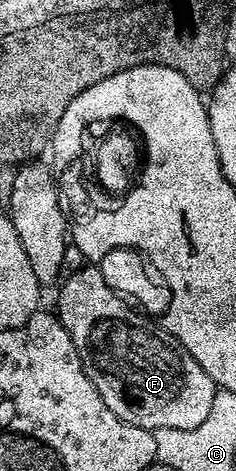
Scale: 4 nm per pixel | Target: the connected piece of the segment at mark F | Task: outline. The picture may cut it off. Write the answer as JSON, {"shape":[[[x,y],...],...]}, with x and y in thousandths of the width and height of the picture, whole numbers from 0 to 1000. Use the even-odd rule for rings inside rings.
{"shape":[[[364,558],[335,575],[288,582],[254,605],[237,671],[258,675],[267,694],[301,711],[301,728],[318,728],[360,794],[386,813],[403,813],[403,830],[436,839],[436,856],[453,856],[453,864],[470,864],[504,890],[636,915],[691,907],[805,911],[843,907],[843,898],[877,890],[894,856],[928,832],[924,820],[907,817],[877,788],[826,771],[818,756],[661,679],[636,677],[610,662],[576,665],[581,656],[530,631],[475,616],[407,561]]]}

